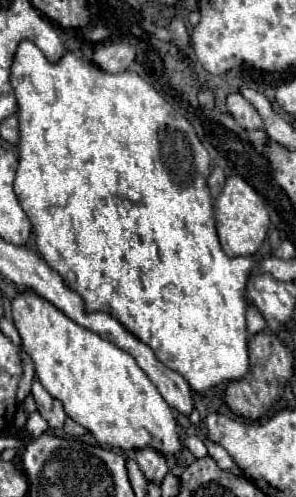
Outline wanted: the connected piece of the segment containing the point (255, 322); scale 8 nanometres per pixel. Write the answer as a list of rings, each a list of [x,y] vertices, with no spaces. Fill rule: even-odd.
[[[250,306],[250,308],[246,310],[246,322],[248,322],[248,332],[250,332],[252,336],[258,334],[258,332],[262,332],[262,330],[266,330],[266,322],[264,322],[262,314],[260,314],[254,306]]]

